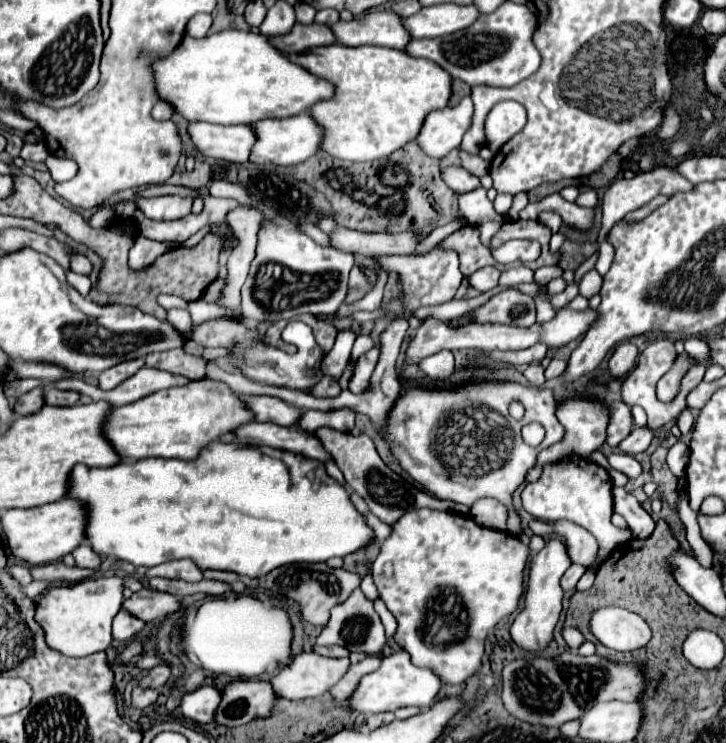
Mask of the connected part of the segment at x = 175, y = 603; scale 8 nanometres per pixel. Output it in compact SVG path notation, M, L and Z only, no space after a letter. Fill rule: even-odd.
M142 589L142 591L134 593L130 599L126 599L122 607L142 621L154 623L158 619L164 619L164 617L180 611L182 601L170 593L160 593L154 589Z

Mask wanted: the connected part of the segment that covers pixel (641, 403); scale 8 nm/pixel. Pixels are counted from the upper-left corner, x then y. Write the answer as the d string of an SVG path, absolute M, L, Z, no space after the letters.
M660 339L660 341L652 341L652 343L648 343L648 347L640 353L640 357L638 357L638 365L628 373L628 377L624 379L624 383L622 383L622 401L626 403L626 405L630 405L630 407L634 407L634 405L638 405L638 407L642 407L644 411L646 411L646 415L648 415L648 427L650 429L658 429L658 427L662 427L662 425L666 425L668 421L672 421L674 417L678 417L682 411L684 411L684 407L686 407L686 395L688 395L688 391L692 391L698 383L700 383L705 375L706 368L704 365L694 365L694 367L690 367L688 369L688 373L682 377L682 385L680 385L680 389L678 389L678 395L674 397L674 401L670 401L670 403L664 403L664 401L660 401L658 397L656 397L656 383L658 383L658 379L664 375L664 373L668 373L670 369L672 369L672 365L674 365L674 343L670 341L670 339Z

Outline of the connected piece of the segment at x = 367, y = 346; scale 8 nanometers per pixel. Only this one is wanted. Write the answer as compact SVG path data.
M369 335L357 336L352 348L351 358L349 363L349 366L351 367L352 371L354 371L356 360L360 357L360 355L363 355L363 353L368 352L374 346L375 343L373 342L373 340Z

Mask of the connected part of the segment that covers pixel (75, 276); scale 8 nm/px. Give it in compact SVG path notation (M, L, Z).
M68 271L66 279L68 279L68 283L70 283L70 285L80 293L80 295L84 295L84 297L90 295L92 283L90 283L90 279L88 279L86 275L80 275L80 273L74 273L74 271Z

